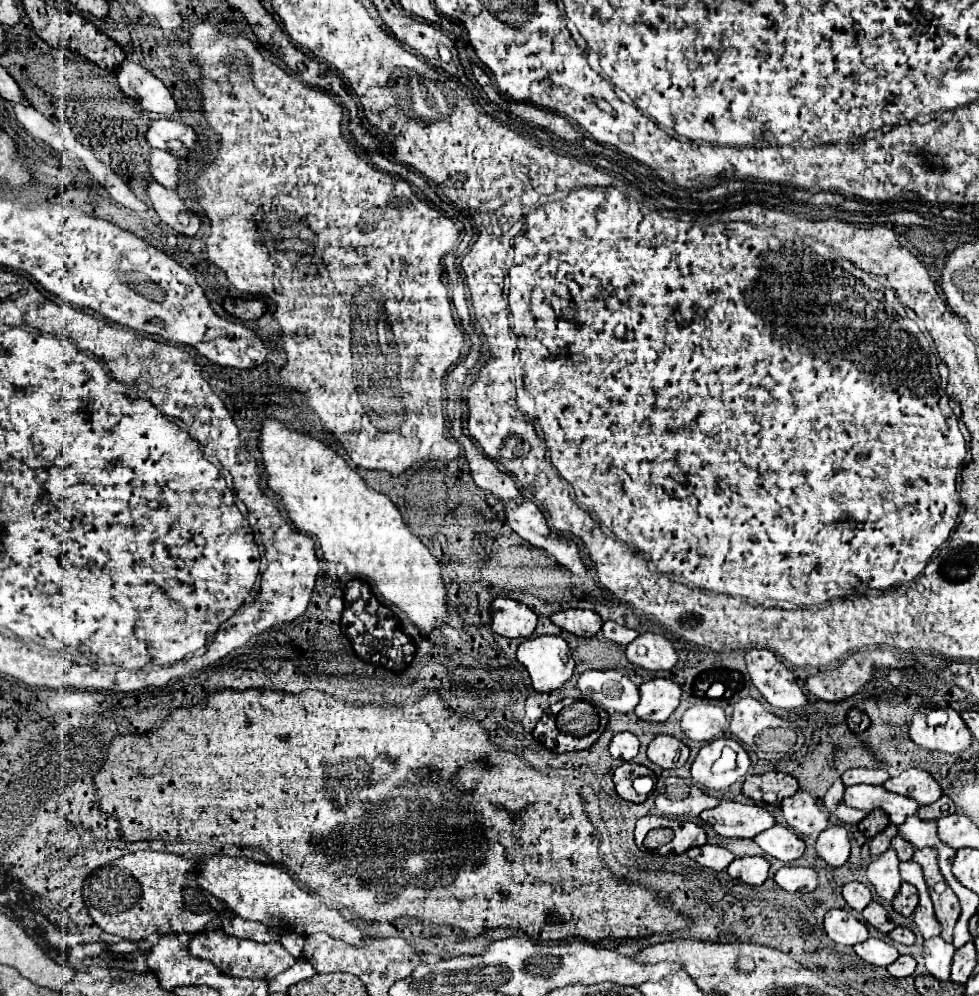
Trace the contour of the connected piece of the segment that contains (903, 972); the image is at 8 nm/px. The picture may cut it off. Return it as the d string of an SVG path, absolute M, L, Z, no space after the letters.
M900 956L896 962L888 966L888 972L896 978L902 978L902 976L910 976L914 968L916 968L916 960L912 956Z

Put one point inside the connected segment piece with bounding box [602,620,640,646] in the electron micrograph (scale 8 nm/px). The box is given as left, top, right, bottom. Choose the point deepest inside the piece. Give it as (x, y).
(621, 635)

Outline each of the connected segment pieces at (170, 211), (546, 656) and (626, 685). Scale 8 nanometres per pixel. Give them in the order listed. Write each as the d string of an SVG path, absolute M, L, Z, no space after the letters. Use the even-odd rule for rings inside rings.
M152 182L148 188L148 194L150 194L152 206L162 222L166 222L168 226L172 226L174 230L178 230L184 236L190 236L190 238L196 236L196 232L200 228L200 218L184 206L184 202L180 200L180 196L174 190L168 190L168 188Z
M538 636L518 646L518 660L530 672L538 692L552 692L564 686L574 674L574 658L562 636Z
M586 670L578 678L582 700L608 712L632 712L640 702L638 686L616 670Z

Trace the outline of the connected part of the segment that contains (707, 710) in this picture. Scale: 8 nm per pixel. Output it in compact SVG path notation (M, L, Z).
M718 704L692 706L682 716L682 732L696 742L708 742L724 732L726 714Z

